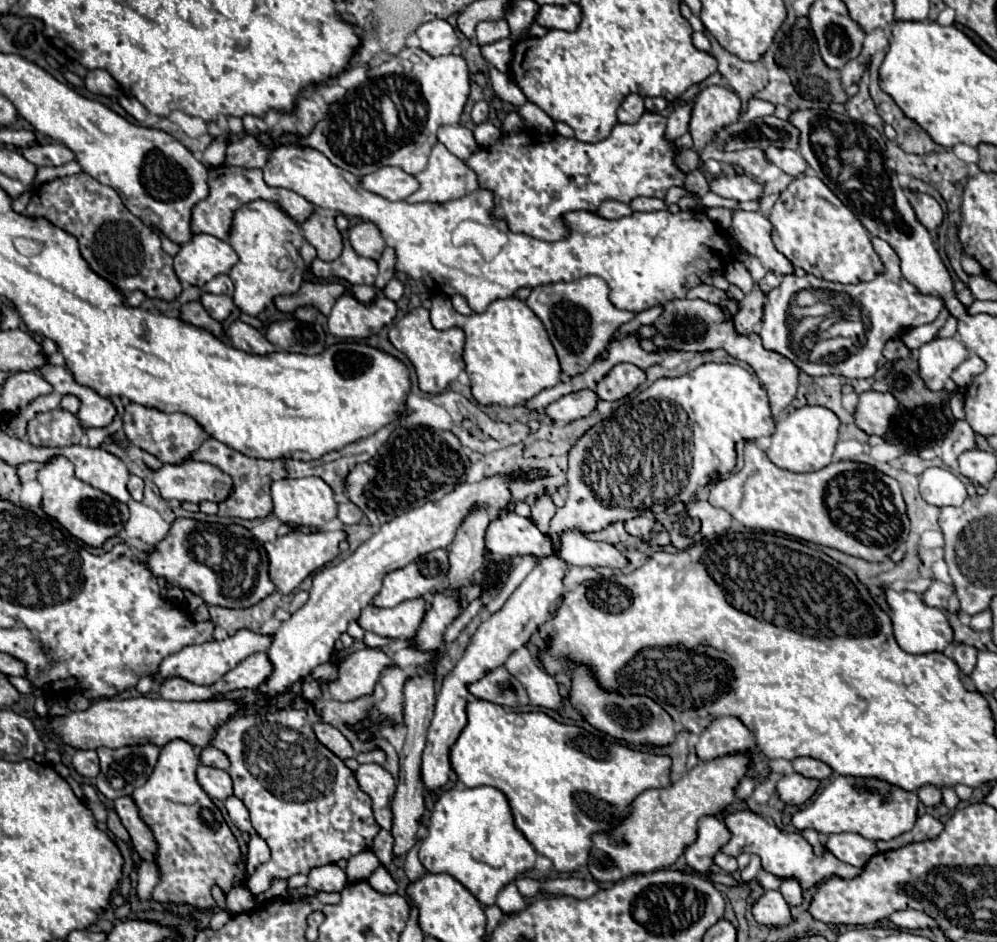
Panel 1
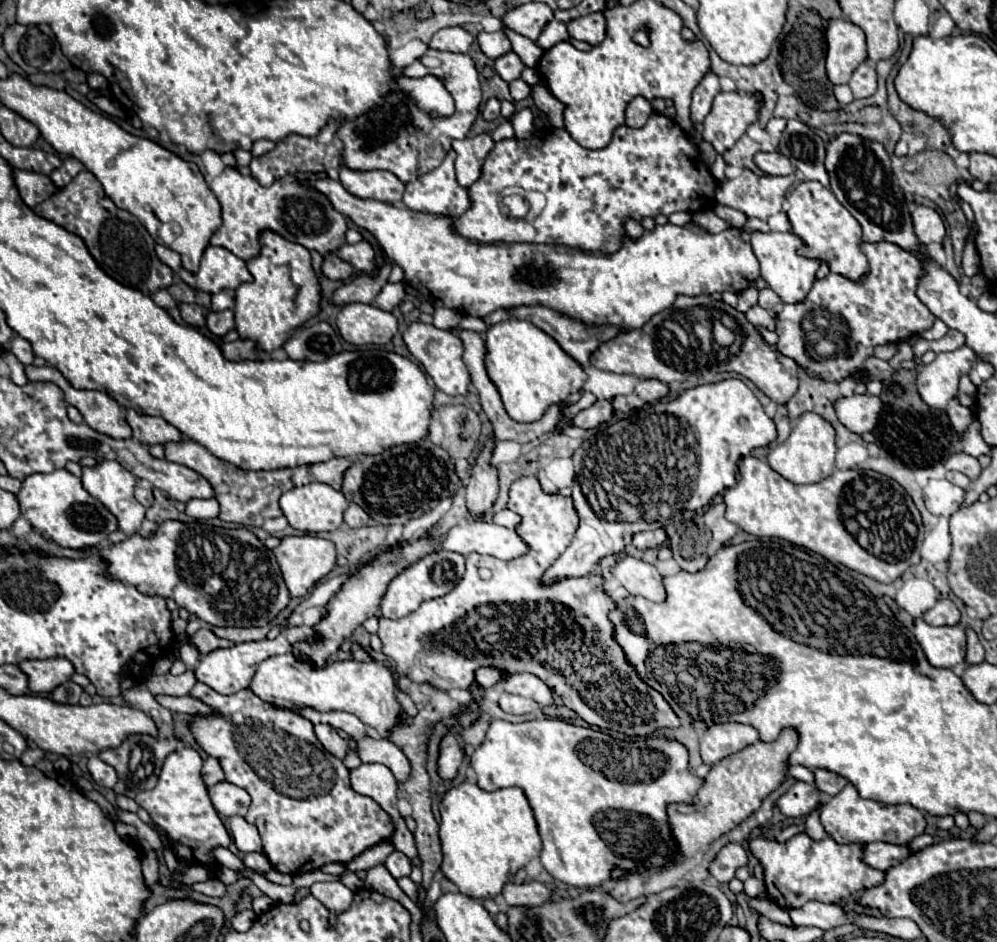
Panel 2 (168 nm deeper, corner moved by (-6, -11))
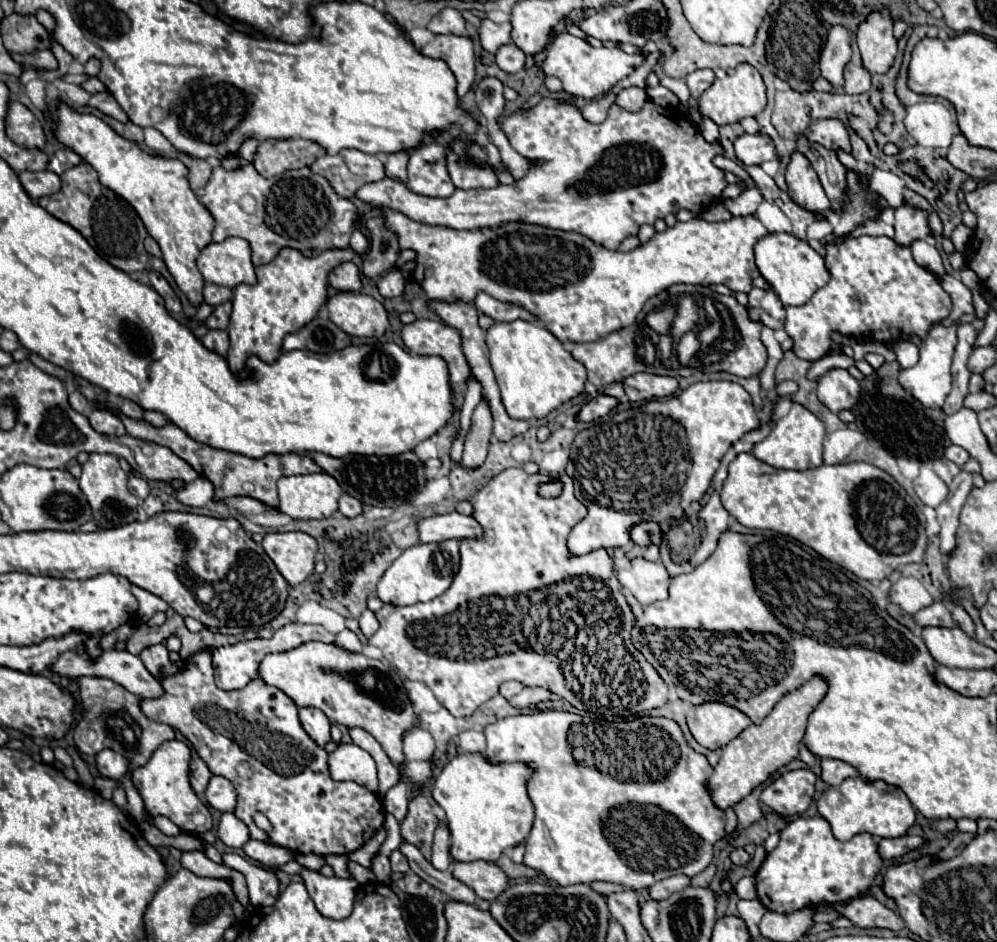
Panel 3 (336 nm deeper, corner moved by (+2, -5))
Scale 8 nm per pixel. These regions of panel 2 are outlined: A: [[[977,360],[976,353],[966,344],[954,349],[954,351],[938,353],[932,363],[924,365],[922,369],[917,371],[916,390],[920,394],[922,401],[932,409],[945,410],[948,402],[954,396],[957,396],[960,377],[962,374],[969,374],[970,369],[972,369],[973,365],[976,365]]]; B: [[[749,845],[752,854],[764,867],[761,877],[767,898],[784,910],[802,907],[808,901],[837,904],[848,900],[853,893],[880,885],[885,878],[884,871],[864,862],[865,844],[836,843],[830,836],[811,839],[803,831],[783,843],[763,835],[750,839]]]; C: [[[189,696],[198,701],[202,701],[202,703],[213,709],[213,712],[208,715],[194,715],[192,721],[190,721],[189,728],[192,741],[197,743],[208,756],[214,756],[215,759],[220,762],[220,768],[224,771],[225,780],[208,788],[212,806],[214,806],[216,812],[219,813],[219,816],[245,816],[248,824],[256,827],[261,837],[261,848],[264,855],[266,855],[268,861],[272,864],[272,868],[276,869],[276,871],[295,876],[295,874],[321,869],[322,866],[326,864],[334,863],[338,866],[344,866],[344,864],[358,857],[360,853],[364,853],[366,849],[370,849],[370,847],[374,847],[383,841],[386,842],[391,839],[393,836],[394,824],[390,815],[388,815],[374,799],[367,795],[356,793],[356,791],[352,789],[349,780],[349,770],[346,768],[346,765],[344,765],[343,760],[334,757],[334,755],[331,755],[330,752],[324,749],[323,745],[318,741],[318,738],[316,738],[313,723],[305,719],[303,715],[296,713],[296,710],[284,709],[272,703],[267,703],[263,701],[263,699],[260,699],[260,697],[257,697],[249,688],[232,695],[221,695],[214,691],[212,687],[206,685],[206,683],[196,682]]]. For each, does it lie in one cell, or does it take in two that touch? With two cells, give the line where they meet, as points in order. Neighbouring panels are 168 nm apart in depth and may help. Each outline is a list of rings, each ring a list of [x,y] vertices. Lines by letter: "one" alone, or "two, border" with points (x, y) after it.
A: one
B: one
C: two, border (225, 781), (240, 786), (250, 797), (245, 815)

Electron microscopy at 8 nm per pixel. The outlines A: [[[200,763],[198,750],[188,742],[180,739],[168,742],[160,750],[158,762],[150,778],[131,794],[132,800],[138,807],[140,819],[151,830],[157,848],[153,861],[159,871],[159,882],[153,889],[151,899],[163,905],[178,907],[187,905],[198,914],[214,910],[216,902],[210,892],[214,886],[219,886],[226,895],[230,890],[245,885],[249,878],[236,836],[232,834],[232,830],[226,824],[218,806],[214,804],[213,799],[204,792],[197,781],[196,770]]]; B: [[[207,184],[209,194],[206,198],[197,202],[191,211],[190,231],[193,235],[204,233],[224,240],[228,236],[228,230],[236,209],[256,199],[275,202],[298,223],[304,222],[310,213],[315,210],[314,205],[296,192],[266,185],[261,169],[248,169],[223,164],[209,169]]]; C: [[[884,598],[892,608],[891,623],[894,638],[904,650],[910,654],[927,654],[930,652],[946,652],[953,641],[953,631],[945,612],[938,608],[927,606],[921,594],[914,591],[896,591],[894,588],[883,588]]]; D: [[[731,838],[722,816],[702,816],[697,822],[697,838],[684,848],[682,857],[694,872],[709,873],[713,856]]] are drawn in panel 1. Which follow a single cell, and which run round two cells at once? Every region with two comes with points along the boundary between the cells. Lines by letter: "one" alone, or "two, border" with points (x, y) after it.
A: one
B: one
C: one
D: one

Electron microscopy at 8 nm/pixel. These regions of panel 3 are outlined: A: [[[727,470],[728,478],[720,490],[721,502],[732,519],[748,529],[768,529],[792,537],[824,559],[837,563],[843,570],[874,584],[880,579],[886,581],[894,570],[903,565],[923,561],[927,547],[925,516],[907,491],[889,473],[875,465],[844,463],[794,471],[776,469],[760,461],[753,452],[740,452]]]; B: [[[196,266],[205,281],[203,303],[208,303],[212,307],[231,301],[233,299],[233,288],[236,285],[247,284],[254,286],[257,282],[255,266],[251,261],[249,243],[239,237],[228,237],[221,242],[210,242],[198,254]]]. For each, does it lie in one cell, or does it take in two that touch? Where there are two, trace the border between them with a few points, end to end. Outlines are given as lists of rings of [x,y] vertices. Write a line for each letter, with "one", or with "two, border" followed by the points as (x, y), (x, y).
A: one
B: two, border (205, 283), (214, 282), (229, 286), (232, 289)

